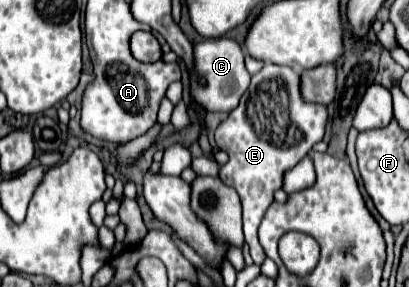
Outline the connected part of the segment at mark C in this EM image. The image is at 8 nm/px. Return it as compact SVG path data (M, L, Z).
M228 37L204 39L194 45L194 65L190 73L190 95L204 111L232 111L250 85L250 73L244 67L242 47Z

